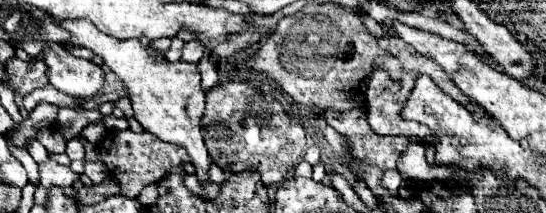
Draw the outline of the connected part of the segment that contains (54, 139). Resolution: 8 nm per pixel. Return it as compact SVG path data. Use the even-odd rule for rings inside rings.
M43 126L37 134L37 140L49 153L65 153L66 142L63 135L51 126Z

